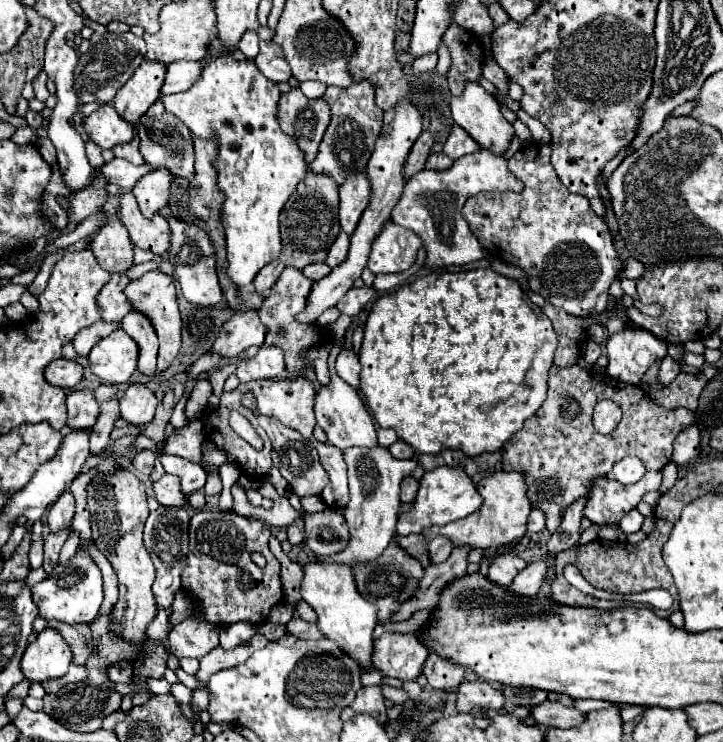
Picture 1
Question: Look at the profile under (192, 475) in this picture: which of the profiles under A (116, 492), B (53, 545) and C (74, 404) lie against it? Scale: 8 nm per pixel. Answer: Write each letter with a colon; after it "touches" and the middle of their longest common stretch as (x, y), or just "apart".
A: apart
B: apart
C: apart

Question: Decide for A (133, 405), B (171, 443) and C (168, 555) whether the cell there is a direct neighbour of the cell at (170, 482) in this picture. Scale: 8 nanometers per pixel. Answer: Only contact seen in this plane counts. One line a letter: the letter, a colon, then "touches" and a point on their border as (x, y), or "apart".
A: apart
B: apart
C: touches (171, 506)

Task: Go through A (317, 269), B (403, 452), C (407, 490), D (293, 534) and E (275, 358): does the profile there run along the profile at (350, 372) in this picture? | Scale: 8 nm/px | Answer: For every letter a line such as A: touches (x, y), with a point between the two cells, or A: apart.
A: apart
B: apart
C: apart
D: apart
E: apart

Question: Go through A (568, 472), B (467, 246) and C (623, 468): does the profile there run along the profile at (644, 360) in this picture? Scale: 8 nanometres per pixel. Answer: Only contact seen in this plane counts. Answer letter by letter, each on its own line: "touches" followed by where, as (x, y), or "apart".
A: touches (619, 379)
B: apart
C: apart

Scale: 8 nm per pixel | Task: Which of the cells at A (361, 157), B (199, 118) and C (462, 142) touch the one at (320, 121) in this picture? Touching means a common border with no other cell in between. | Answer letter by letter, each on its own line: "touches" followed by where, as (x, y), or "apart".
A: touches (325, 129)
B: touches (287, 133)
C: apart

